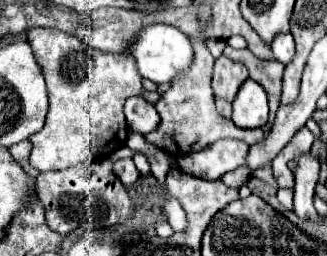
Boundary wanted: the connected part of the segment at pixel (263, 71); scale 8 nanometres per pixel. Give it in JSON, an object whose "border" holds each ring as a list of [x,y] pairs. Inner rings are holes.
{"border":[[[225,47],[223,51],[225,57],[243,63],[249,69],[249,77],[253,81],[257,81],[267,95],[281,95],[281,79],[283,79],[283,65],[279,61],[261,61],[253,55],[247,53],[247,49],[233,49],[233,47]]]}

